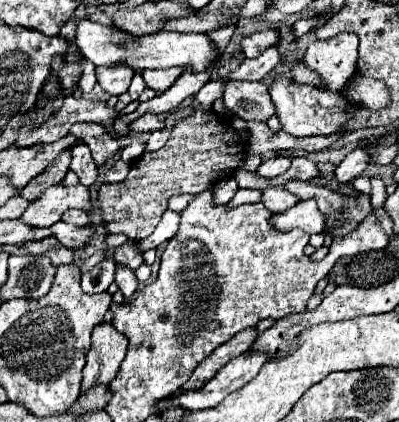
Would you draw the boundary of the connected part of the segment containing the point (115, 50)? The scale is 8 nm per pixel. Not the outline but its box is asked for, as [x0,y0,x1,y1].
[76,19,224,73]

